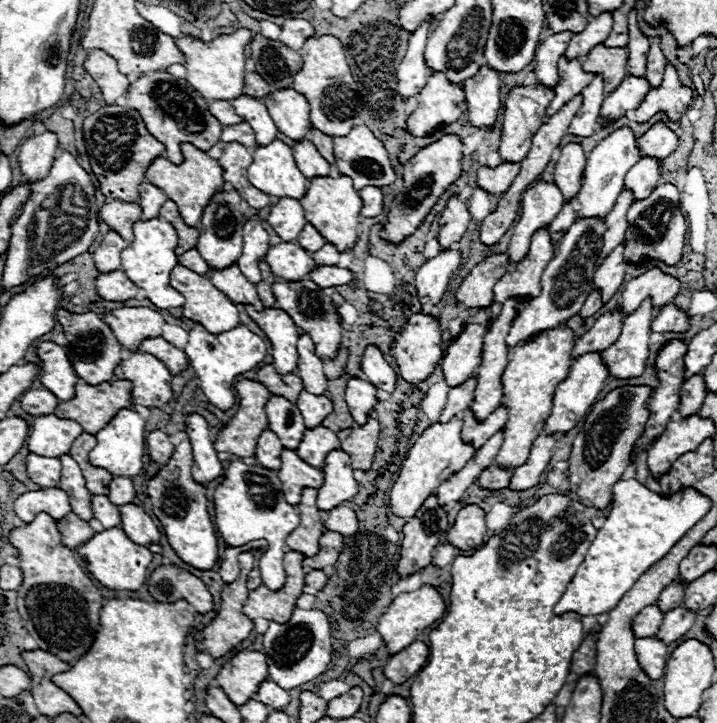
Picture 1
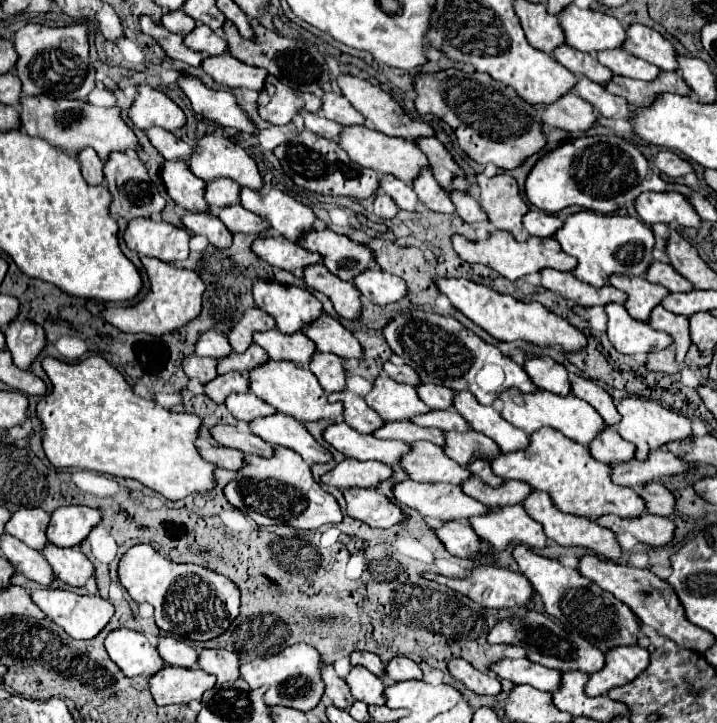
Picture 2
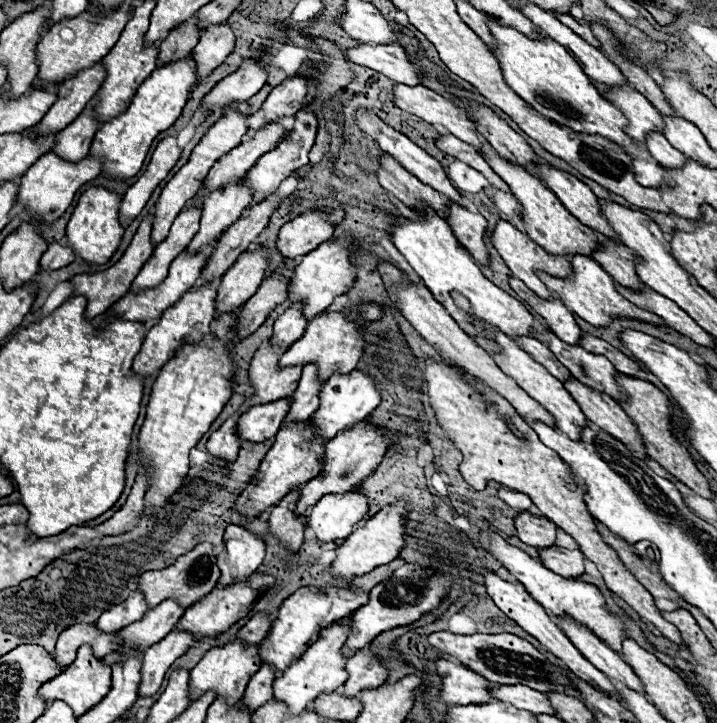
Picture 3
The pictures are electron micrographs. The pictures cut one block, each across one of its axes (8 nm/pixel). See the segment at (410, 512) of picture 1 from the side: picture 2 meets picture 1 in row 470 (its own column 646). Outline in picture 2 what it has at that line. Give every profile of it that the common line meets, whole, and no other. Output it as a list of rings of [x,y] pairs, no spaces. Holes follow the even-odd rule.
[[[628,396],[628,398],[622,398],[618,404],[616,404],[622,420],[618,424],[618,432],[624,440],[632,442],[636,446],[636,458],[642,460],[646,458],[646,454],[650,450],[656,450],[656,448],[662,448],[664,444],[672,442],[672,440],[682,440],[686,436],[692,434],[692,428],[690,428],[690,420],[686,416],[678,416],[678,412],[674,410],[668,410],[664,406],[660,406],[658,402],[654,400],[646,400],[646,398],[638,398],[638,396]]]

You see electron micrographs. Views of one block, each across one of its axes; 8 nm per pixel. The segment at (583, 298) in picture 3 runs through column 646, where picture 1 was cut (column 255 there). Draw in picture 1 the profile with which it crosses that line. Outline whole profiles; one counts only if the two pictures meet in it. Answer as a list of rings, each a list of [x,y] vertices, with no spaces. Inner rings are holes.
[[[246,306],[248,316],[262,328],[272,342],[272,356],[278,374],[292,374],[298,368],[298,328],[292,318],[280,308],[266,308],[256,312]]]

